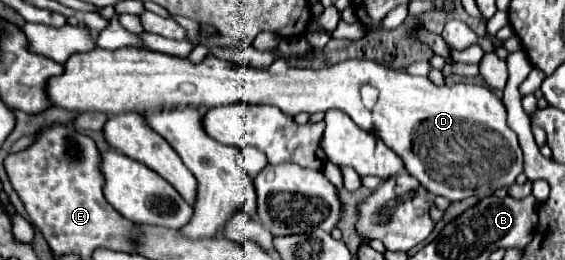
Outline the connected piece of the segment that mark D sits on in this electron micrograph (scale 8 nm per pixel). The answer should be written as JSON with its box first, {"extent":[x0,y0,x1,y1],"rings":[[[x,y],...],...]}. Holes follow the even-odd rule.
{"extent":[47,48,523,202],"rings":[[[93,48],[85,54],[73,54],[65,62],[65,74],[51,78],[47,86],[49,98],[55,106],[77,110],[77,112],[147,112],[147,110],[163,110],[169,106],[201,106],[207,110],[211,106],[249,102],[249,104],[271,104],[281,108],[285,114],[299,112],[325,112],[325,110],[341,110],[345,112],[359,128],[377,126],[383,142],[401,154],[405,168],[413,174],[433,196],[445,196],[453,202],[465,200],[469,196],[487,196],[487,188],[495,186],[507,188],[511,186],[519,174],[523,174],[523,152],[517,142],[517,134],[507,126],[507,110],[501,98],[497,98],[489,88],[477,84],[443,84],[437,86],[425,76],[409,76],[403,70],[385,70],[385,66],[377,66],[377,62],[361,62],[347,60],[335,66],[327,66],[321,70],[292,67],[288,61],[277,60],[269,68],[243,68],[233,66],[231,62],[219,60],[213,54],[205,58],[201,64],[191,64],[187,58],[175,58],[161,52],[139,50],[139,48],[119,48],[119,50],[103,50]],[[369,82],[379,90],[379,100],[373,108],[365,108],[361,100],[361,86]]]}

